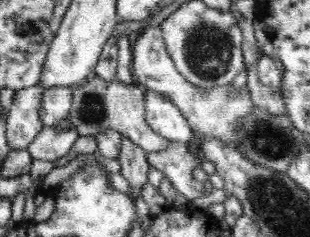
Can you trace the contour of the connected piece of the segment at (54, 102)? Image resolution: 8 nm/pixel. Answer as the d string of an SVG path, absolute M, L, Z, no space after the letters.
M60 87L46 90L43 94L39 117L45 127L53 127L67 119L73 108L74 88Z

